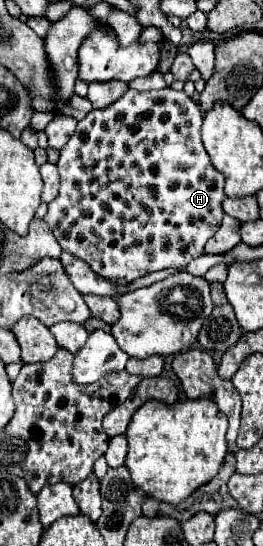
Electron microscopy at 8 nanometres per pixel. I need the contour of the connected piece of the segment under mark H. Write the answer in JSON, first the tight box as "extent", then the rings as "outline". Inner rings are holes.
{"extent":[43,88,225,282],"outline":[[[173,88],[151,90],[151,92],[127,90],[111,106],[107,106],[103,110],[91,110],[83,120],[79,120],[75,134],[61,148],[61,156],[59,156],[59,162],[57,162],[57,168],[59,168],[59,174],[61,174],[59,196],[49,204],[49,210],[43,218],[47,222],[47,226],[51,228],[51,232],[55,234],[61,248],[79,256],[79,258],[83,258],[87,264],[91,264],[91,268],[99,276],[115,278],[115,282],[133,282],[135,278],[141,278],[141,276],[145,276],[149,272],[155,272],[155,270],[167,270],[167,268],[181,270],[193,258],[201,256],[205,242],[219,228],[219,222],[223,218],[223,206],[221,204],[223,204],[223,198],[225,198],[225,192],[223,192],[225,178],[223,178],[223,174],[219,174],[219,170],[215,170],[215,166],[211,166],[211,160],[207,158],[207,150],[201,142],[201,122],[203,122],[203,116],[201,116],[199,104],[193,98],[189,98],[183,90],[173,90]]]}

